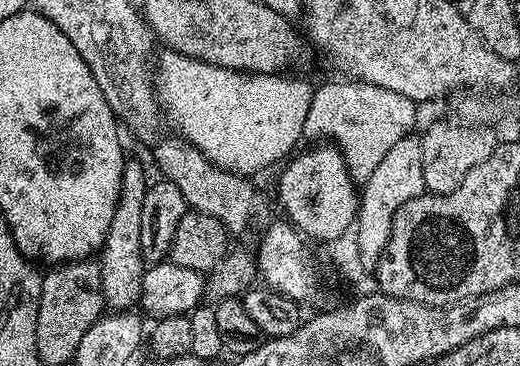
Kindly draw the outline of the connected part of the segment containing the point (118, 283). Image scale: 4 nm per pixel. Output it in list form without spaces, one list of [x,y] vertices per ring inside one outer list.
[[[134,161],[126,162],[120,177],[120,197],[116,201],[116,213],[112,215],[112,225],[108,227],[108,237],[100,252],[102,292],[106,298],[106,307],[111,312],[137,308],[142,301],[144,273],[148,264],[140,249],[140,224],[147,186],[145,169]]]

